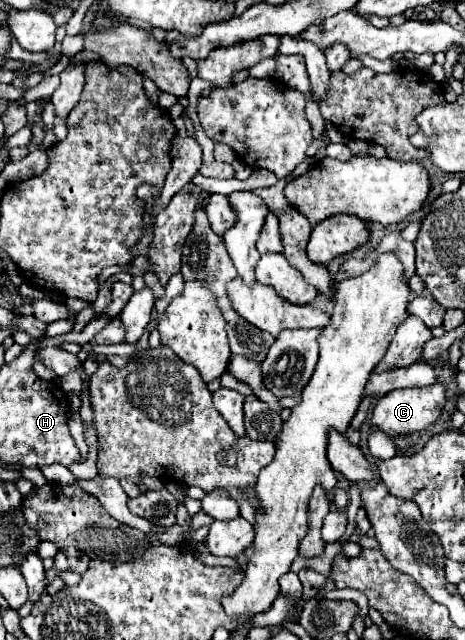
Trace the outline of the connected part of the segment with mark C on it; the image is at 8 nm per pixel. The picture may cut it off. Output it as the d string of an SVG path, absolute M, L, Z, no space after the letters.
M438 381L430 387L424 389L394 389L390 393L386 393L374 407L370 425L384 431L390 437L398 437L398 435L412 435L418 431L428 429L438 417L440 411L444 407L444 385Z

